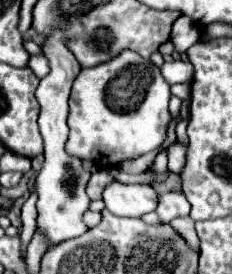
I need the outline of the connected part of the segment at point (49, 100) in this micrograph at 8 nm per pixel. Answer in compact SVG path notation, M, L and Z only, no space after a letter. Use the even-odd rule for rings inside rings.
M55 27L49 31L41 45L43 57L49 61L49 73L39 81L39 87L35 91L35 97L41 105L39 115L39 129L45 143L45 165L37 175L37 229L43 231L49 239L49 245L61 243L63 239L79 237L87 231L87 227L81 221L81 215L89 207L89 197L85 195L85 185L89 179L89 173L83 169L83 161L71 157L65 153L65 141L67 141L67 113L69 113L69 93L71 85L81 71L79 63L75 61L75 55L67 47L67 29Z

